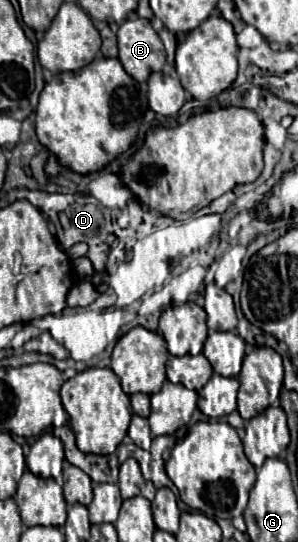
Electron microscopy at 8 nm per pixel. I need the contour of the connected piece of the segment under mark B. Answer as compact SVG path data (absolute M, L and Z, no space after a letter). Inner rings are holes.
M127 19L119 31L119 61L135 81L147 81L149 73L163 69L165 47L147 19Z

